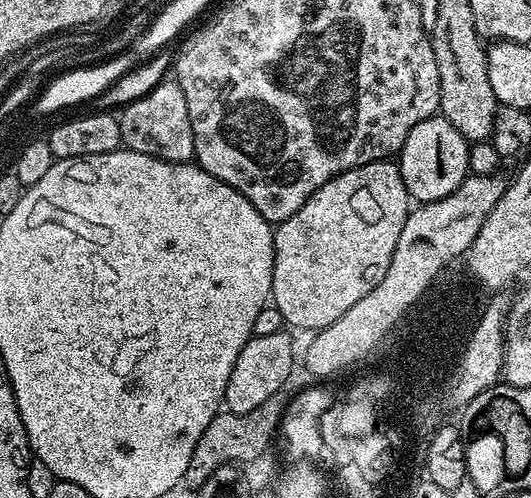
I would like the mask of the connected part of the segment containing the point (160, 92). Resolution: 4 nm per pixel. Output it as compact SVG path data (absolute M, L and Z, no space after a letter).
M166 78L156 84L143 98L124 105L120 109L119 119L121 142L128 151L154 156L172 164L188 164L194 159L195 138L191 134L191 114L187 114L187 98L183 98L183 90L177 84L176 79Z

